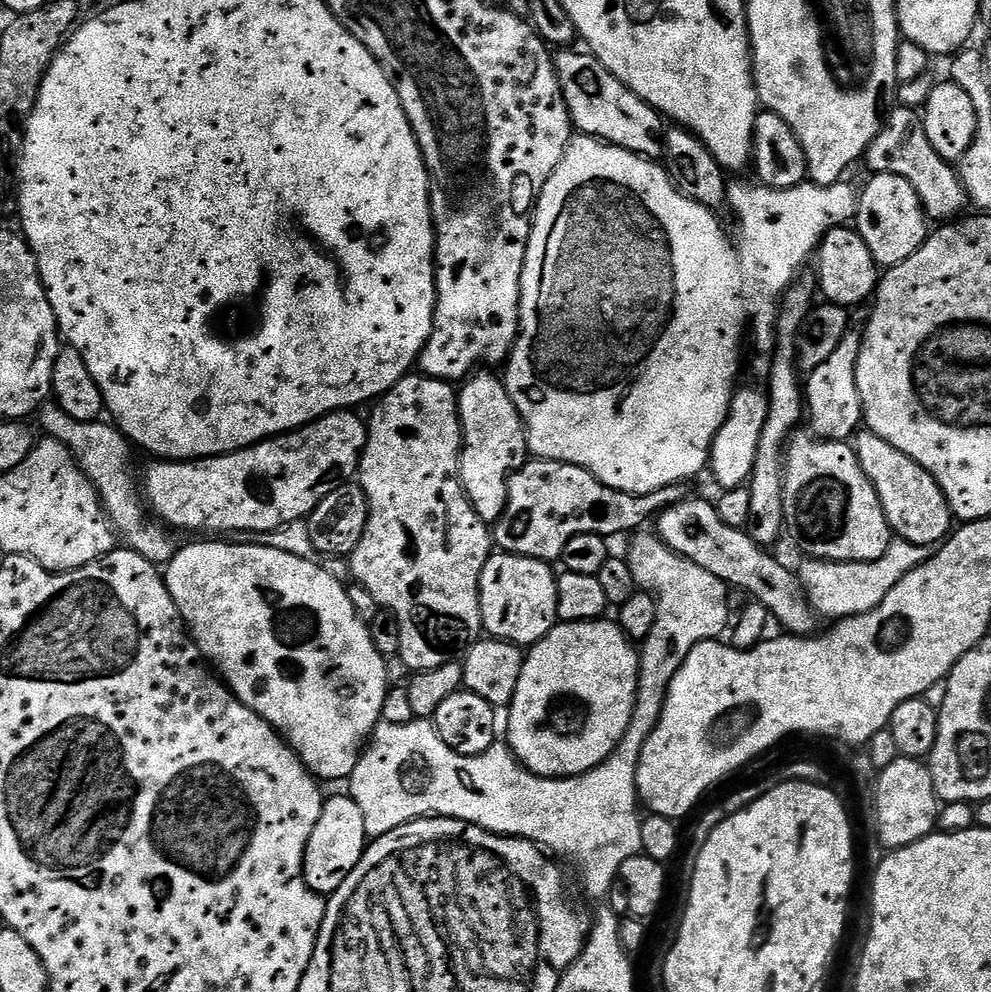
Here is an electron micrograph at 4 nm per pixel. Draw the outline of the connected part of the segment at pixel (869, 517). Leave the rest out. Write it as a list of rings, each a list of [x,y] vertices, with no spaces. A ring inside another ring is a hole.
[[[803,430],[793,432],[790,437],[790,443],[786,448],[786,455],[784,456],[784,526],[787,535],[792,535],[793,542],[805,552],[803,555],[814,560],[833,560],[834,562],[870,562],[871,560],[882,558],[882,554],[886,554],[886,550],[894,538],[892,527],[889,526],[886,514],[882,510],[882,502],[878,498],[878,494],[874,490],[874,486],[870,482],[870,478],[866,478],[866,474],[858,462],[855,447],[848,442],[819,439],[808,430],[805,430],[805,432],[803,432]]]

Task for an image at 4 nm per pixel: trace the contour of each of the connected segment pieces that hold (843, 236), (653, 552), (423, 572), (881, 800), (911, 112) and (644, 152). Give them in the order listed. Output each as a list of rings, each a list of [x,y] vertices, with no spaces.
[[[832,226],[828,231],[823,233],[820,241],[820,247],[815,249],[814,264],[816,260],[815,283],[818,285],[818,292],[824,295],[823,299],[829,304],[837,304],[847,310],[855,309],[863,300],[871,301],[876,291],[876,285],[879,284],[882,275],[881,269],[876,263],[874,254],[870,254],[870,246],[852,226]]]
[[[655,534],[639,536],[637,535],[635,537],[637,540],[629,546],[626,559],[630,566],[630,574],[634,574],[634,578],[636,579],[637,589],[651,592],[652,596],[656,599],[658,618],[654,622],[654,630],[650,630],[650,634],[642,641],[642,647],[639,649],[640,677],[638,678],[638,686],[636,687],[636,705],[632,711],[630,726],[626,726],[626,734],[622,738],[622,742],[618,742],[618,746],[614,751],[597,768],[592,768],[588,772],[581,774],[581,776],[561,776],[559,778],[535,776],[531,770],[517,761],[516,755],[513,754],[512,749],[508,747],[507,743],[497,742],[491,744],[485,752],[477,756],[463,756],[454,750],[450,750],[450,746],[446,746],[446,742],[442,742],[442,738],[436,733],[435,723],[419,718],[413,720],[411,724],[385,724],[381,722],[377,724],[375,732],[372,733],[361,755],[358,766],[352,771],[350,777],[350,785],[352,784],[350,795],[354,802],[358,802],[358,810],[362,810],[362,822],[366,826],[366,837],[375,838],[381,836],[398,826],[402,826],[406,822],[419,820],[425,816],[449,816],[455,820],[465,820],[471,824],[477,824],[477,826],[486,829],[488,832],[496,833],[497,836],[517,836],[523,840],[529,840],[530,842],[539,844],[541,848],[547,850],[549,853],[555,854],[561,861],[572,860],[573,866],[578,871],[584,872],[584,888],[590,895],[602,896],[602,898],[609,895],[612,881],[618,874],[622,864],[632,856],[641,855],[642,852],[642,826],[640,825],[642,816],[641,813],[636,813],[636,804],[638,808],[638,797],[636,795],[638,762],[642,758],[642,746],[646,746],[646,738],[650,738],[650,734],[654,734],[654,726],[658,726],[658,718],[662,714],[662,706],[666,702],[666,694],[668,693],[670,682],[674,678],[674,674],[678,674],[678,666],[682,666],[682,662],[686,662],[686,654],[690,654],[690,650],[694,650],[694,646],[698,646],[698,642],[702,642],[703,640],[720,640],[723,637],[723,632],[728,628],[728,595],[730,595],[728,585],[723,584],[718,578],[714,578],[714,574],[710,574],[710,570],[702,570],[702,566],[698,566],[694,562],[682,558],[674,550],[670,550],[668,546],[660,541],[659,536]]]
[[[423,374],[403,376],[385,396],[380,397],[372,408],[372,419],[367,421],[367,425],[368,441],[360,459],[358,483],[368,500],[368,521],[366,530],[350,557],[350,576],[355,583],[366,586],[366,590],[374,594],[381,609],[392,612],[398,618],[398,626],[402,630],[399,663],[404,663],[412,674],[422,670],[434,670],[434,666],[446,666],[450,661],[463,657],[464,653],[481,639],[484,623],[480,613],[480,571],[494,552],[493,533],[489,525],[485,524],[482,518],[478,518],[474,506],[464,492],[464,487],[460,484],[460,449],[464,447],[464,429],[460,422],[457,389],[449,381],[435,380],[432,376]]]
[[[901,756],[890,762],[890,766],[879,769],[876,778],[877,824],[874,832],[885,849],[905,848],[933,835],[938,828],[941,807],[927,763]]]
[[[902,106],[893,107],[890,116],[885,117],[880,132],[876,135],[864,155],[864,163],[875,175],[890,173],[906,178],[919,200],[923,204],[925,215],[936,222],[948,222],[961,215],[962,208],[968,204],[967,192],[960,181],[955,167],[944,160],[937,151],[930,146],[926,135],[923,117],[917,109]]]
[[[572,50],[557,51],[554,65],[573,129],[585,136],[595,136],[615,148],[624,148],[636,156],[659,161],[664,154],[665,117],[638,98],[638,94],[631,92],[614,74],[610,74],[610,70],[606,70],[606,66],[602,66],[595,56],[587,51],[568,51]]]

